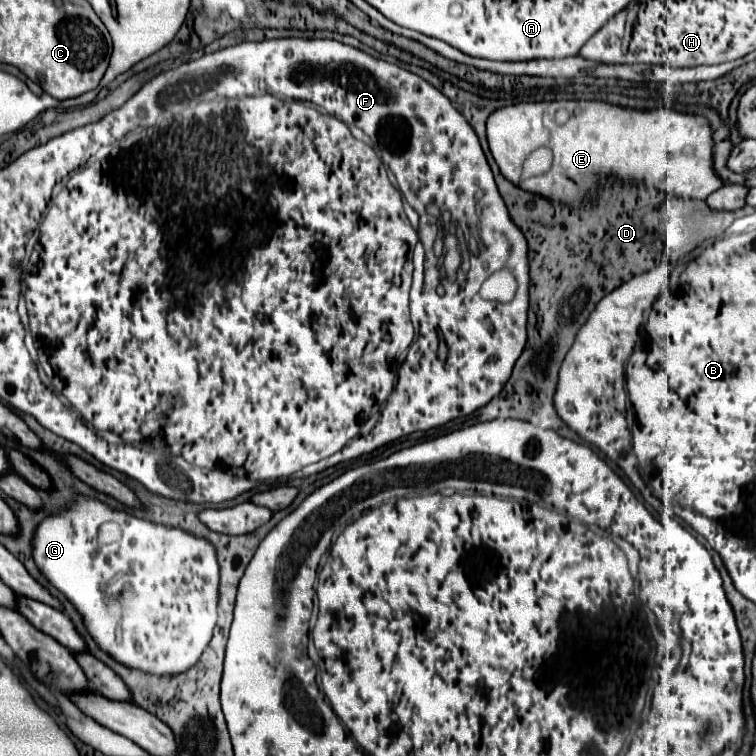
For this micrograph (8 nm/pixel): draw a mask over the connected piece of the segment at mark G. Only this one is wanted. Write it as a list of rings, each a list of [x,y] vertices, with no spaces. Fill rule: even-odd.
[[[74,493],[72,499],[60,507],[60,511],[46,515],[38,523],[32,537],[32,559],[42,575],[66,595],[82,617],[86,617],[86,613],[92,617],[90,623],[86,621],[86,629],[96,645],[128,669],[158,677],[186,673],[200,661],[212,639],[212,627],[216,627],[218,621],[220,563],[216,559],[216,549],[204,537],[192,535],[178,527],[138,519],[96,497]],[[104,521],[120,523],[122,539],[112,545],[104,545],[100,555],[90,557],[90,553],[98,549],[96,531]]]

